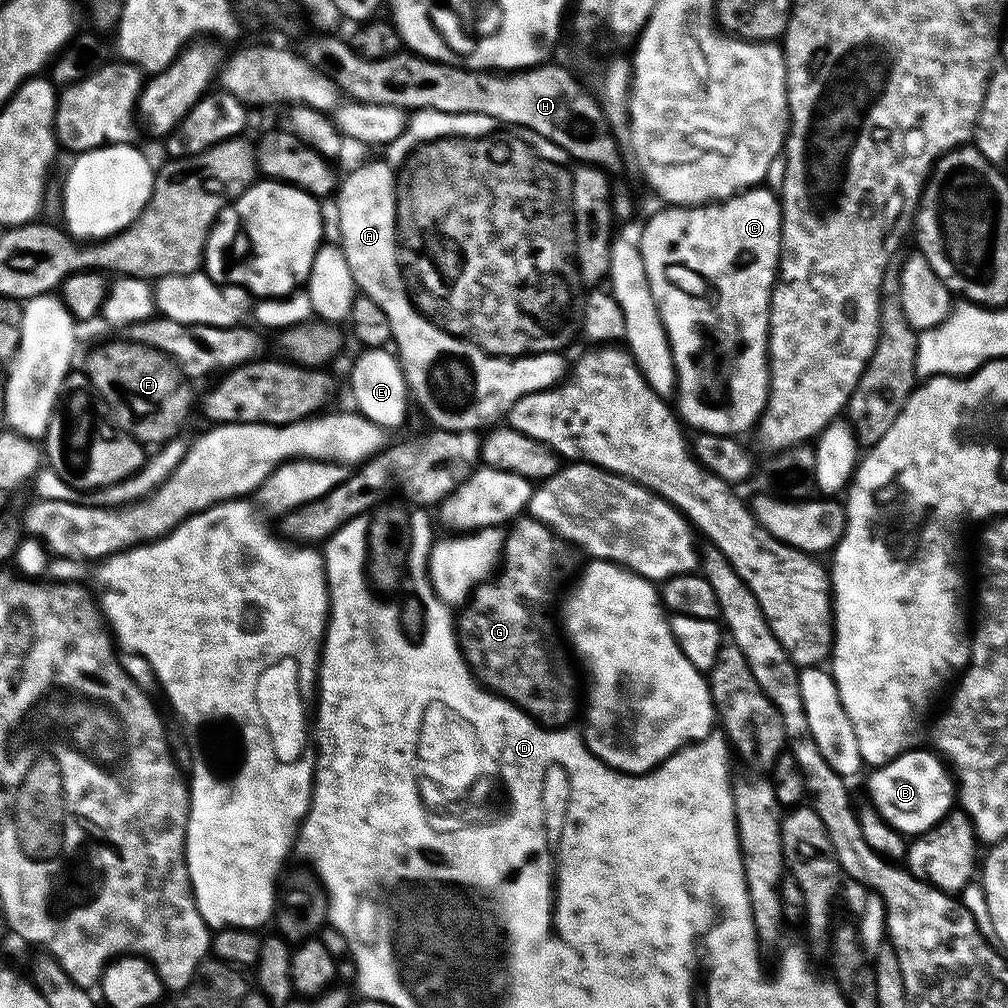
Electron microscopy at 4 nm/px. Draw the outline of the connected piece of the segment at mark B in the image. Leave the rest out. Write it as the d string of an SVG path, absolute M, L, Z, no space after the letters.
M907 749L875 767L868 778L871 807L905 836L930 831L954 808L954 776L949 765L935 751L914 749Z

